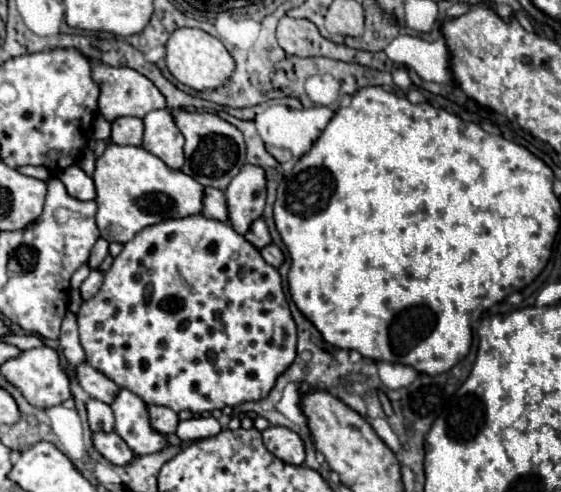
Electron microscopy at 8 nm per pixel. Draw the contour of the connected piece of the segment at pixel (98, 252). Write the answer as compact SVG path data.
M99 238L99 240L95 242L95 246L91 248L91 256L89 256L89 262L87 262L91 270L95 270L95 268L97 268L97 266L103 262L103 258L109 254L109 252L107 252L107 248L109 248L109 242L107 242L107 240Z

